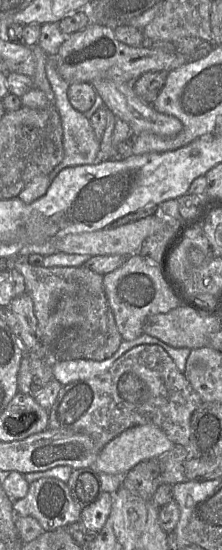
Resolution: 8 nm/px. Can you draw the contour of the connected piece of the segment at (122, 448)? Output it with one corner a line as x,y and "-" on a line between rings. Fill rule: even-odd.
153,424
133,426
110,440
90,468
97,473
125,475
138,463
158,459
174,446

